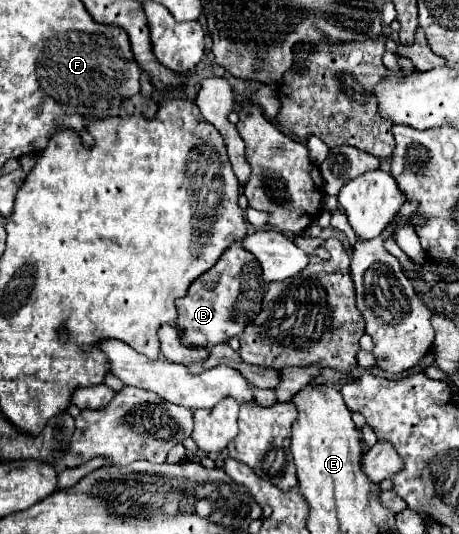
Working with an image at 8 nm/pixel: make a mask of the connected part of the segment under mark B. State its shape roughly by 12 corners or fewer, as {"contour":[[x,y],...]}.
{"contour":[[239,242],[175,300],[177,332],[209,348],[259,314],[267,284]]}

